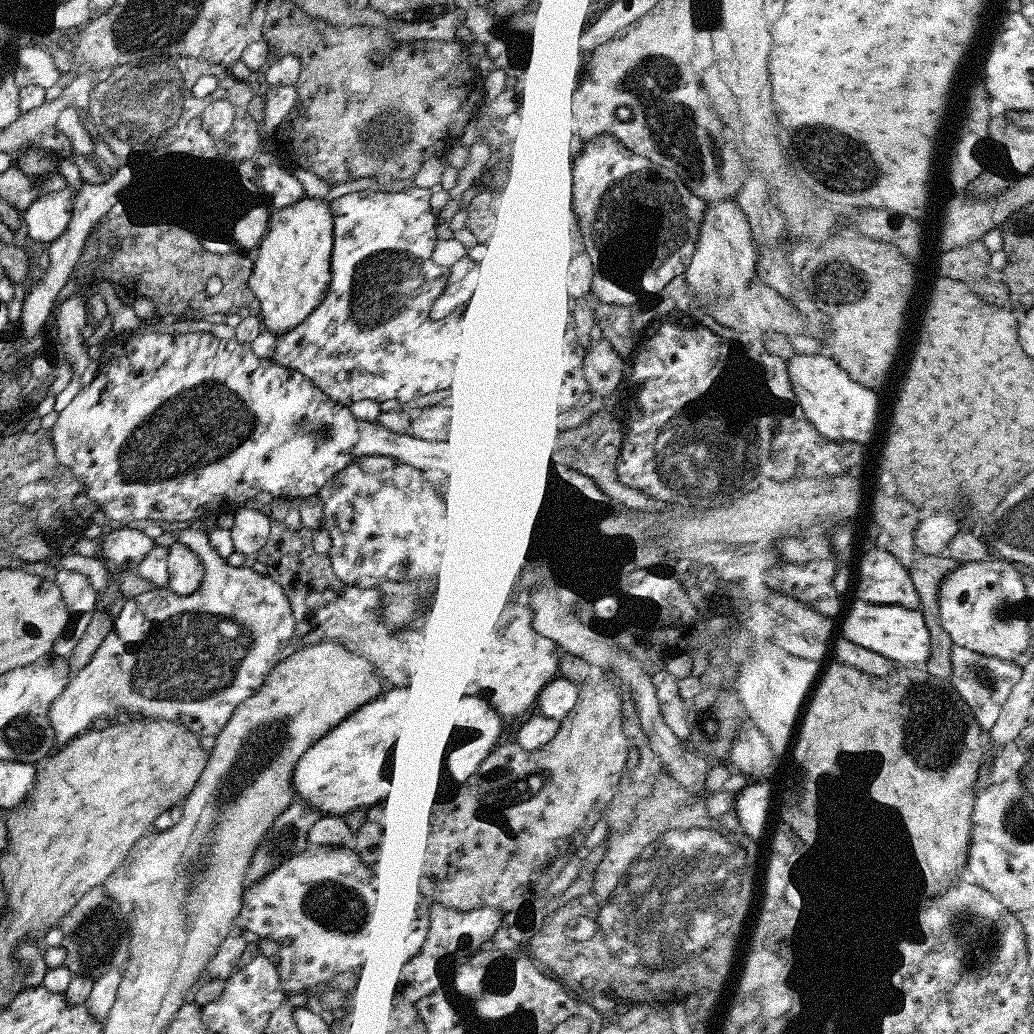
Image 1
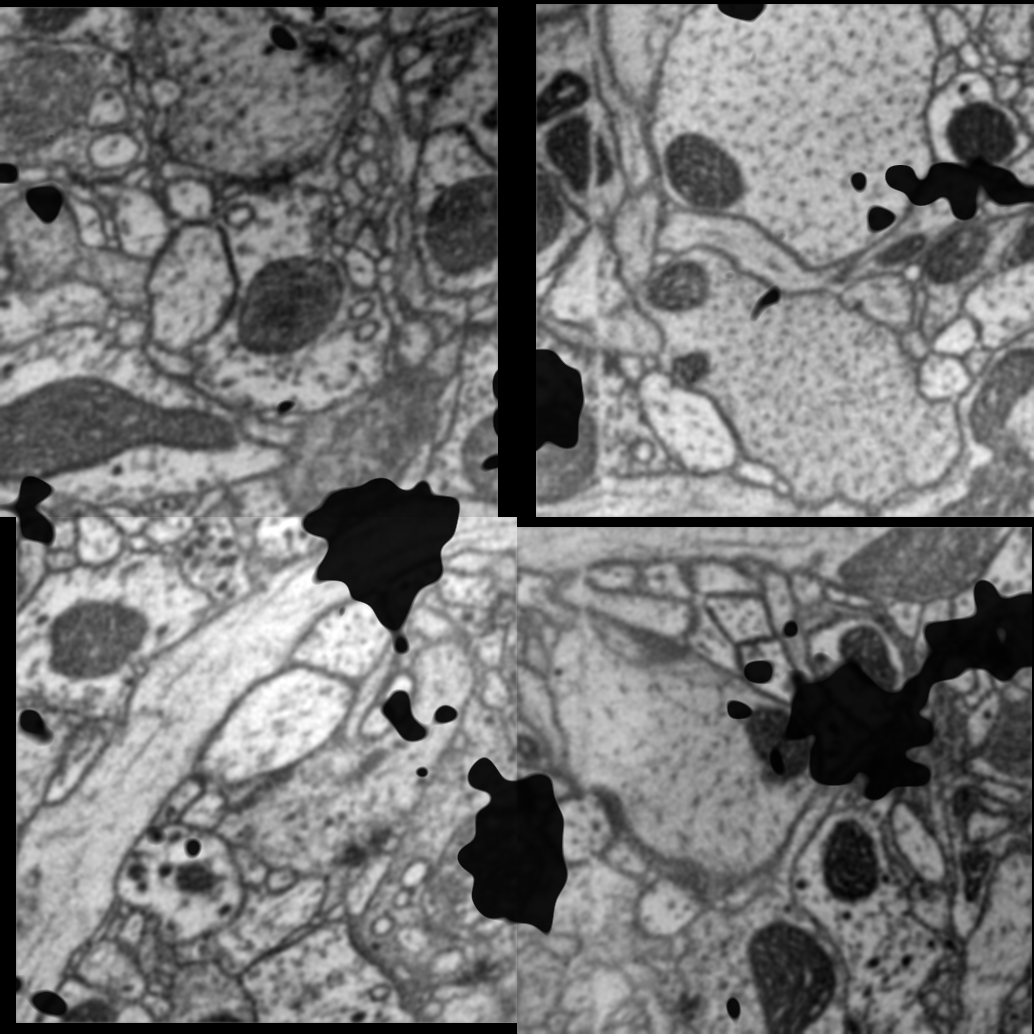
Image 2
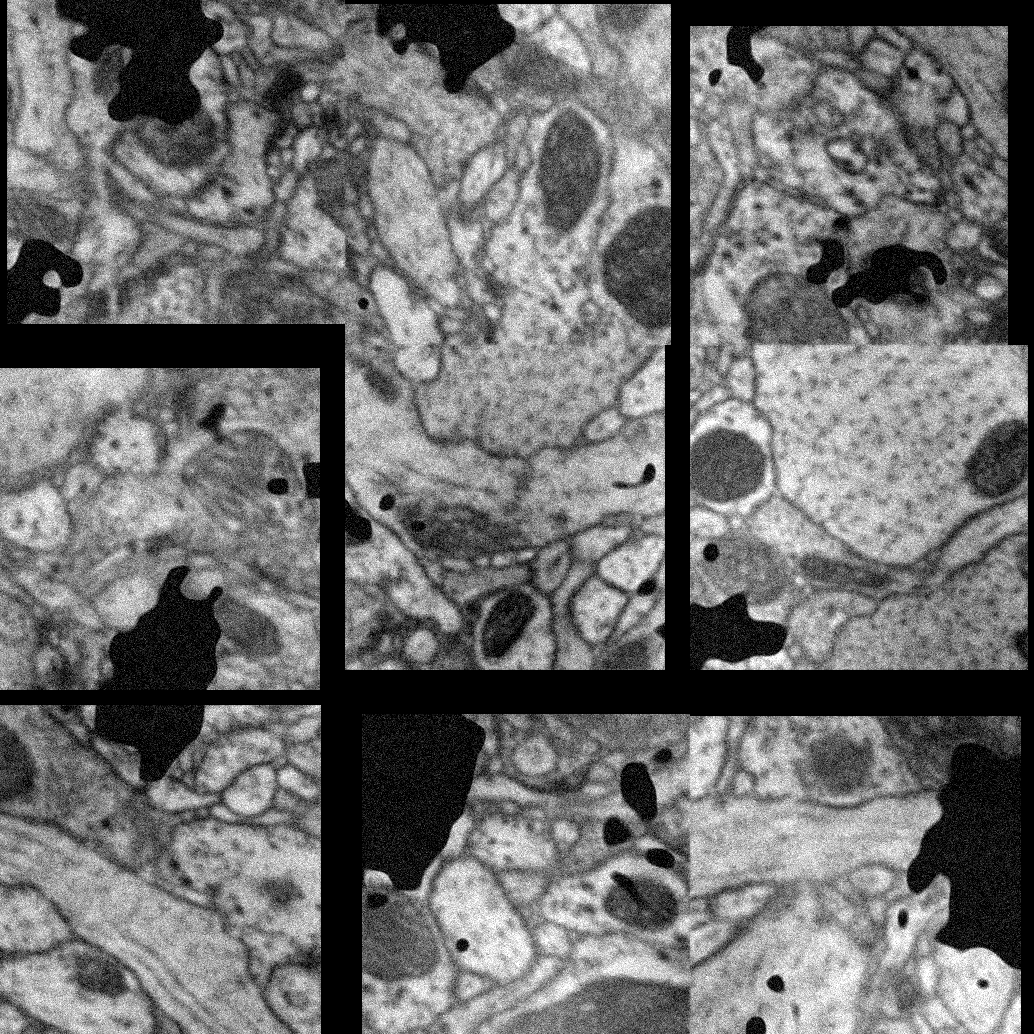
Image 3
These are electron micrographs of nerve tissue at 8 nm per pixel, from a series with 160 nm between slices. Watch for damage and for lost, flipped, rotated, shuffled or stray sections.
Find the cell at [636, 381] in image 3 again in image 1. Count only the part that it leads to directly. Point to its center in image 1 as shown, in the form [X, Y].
[843, 412]

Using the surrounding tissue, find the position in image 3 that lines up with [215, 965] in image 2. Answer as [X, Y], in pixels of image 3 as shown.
[882, 209]

